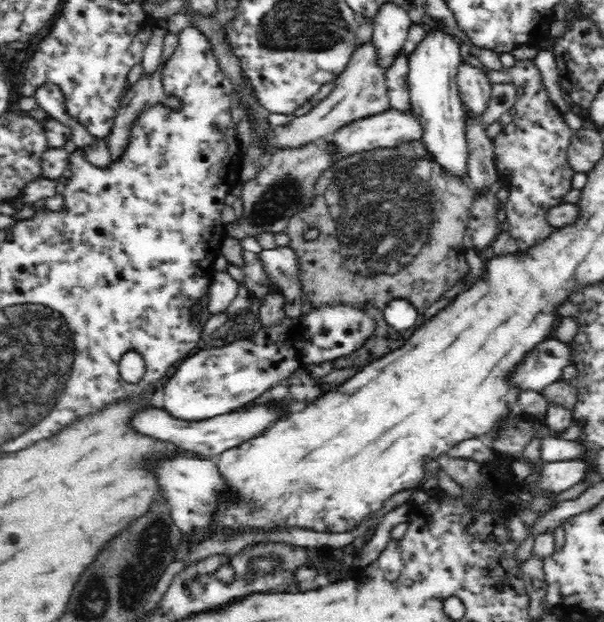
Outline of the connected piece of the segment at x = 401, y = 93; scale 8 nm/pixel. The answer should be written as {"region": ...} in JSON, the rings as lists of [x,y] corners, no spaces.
{"region":[[[403,52],[385,71],[384,76],[392,109],[412,113],[408,84],[408,60]]]}

